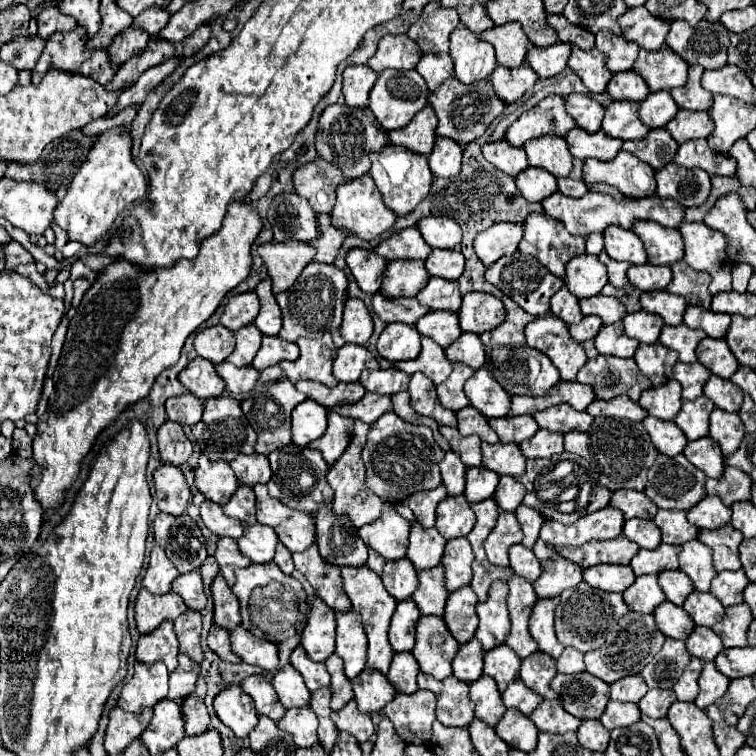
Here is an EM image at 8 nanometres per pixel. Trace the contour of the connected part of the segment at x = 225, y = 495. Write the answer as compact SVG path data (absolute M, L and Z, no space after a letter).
M201 454L195 472L195 486L201 494L205 494L207 500L213 500L223 506L225 502L229 502L239 482L227 462L211 462Z

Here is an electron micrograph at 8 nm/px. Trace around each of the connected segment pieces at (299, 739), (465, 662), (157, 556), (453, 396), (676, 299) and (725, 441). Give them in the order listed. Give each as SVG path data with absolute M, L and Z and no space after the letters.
M309 706L297 708L297 710L287 710L285 716L277 724L281 730L293 736L293 742L299 748L309 748L317 744L317 716Z
M477 638L459 648L453 660L453 676L463 682L475 682L483 676L483 650Z
M153 546L149 566L143 576L143 586L153 594L165 594L171 590L171 582L177 578L177 568L165 556L165 550Z
M455 363L453 365L453 372L447 378L447 382L443 382L443 384L437 386L439 402L445 408L457 412L457 410L469 406L469 400L467 400L467 396L463 392L463 384L467 382L467 378L471 378L471 374L473 374L473 370L469 370L469 366L463 363Z
M659 290L659 292L643 292L641 306L647 312L659 314L665 320L665 324L677 326L683 322L687 302L685 302L685 298L681 298L677 294L671 294L667 290Z
M713 410L709 420L709 436L719 444L723 456L733 454L745 436L745 428L739 414Z

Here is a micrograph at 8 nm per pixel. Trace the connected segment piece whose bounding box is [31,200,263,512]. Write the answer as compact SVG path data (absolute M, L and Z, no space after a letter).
M233 200L229 204L223 226L217 234L205 238L199 246L199 254L193 260L179 260L169 268L139 268L127 260L105 266L91 288L85 292L77 314L69 322L67 338L61 358L53 372L55 390L49 396L47 420L39 420L37 436L33 438L33 460L39 468L33 468L35 498L43 502L45 512L53 512L63 502L65 490L79 474L81 458L89 452L95 436L109 426L125 406L145 398L165 368L179 360L179 352L191 332L195 332L205 320L213 316L221 300L229 290L249 278L251 274L251 246L261 232L259 210L245 200Z

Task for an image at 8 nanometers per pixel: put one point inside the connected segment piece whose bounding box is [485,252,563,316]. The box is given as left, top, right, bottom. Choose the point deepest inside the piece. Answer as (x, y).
(530, 284)

